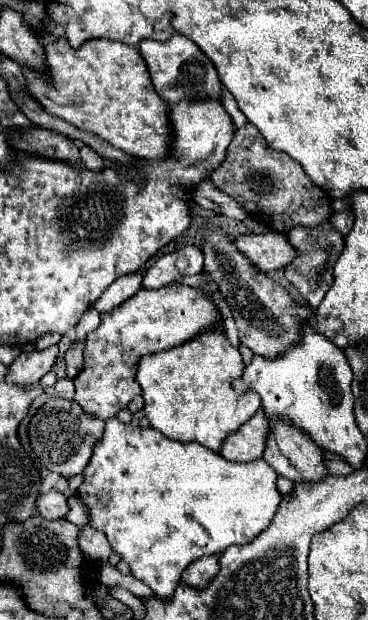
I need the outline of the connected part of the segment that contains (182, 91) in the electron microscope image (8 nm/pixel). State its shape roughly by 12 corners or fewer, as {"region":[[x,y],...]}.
{"region":[[186,36],[138,48],[168,104],[220,98],[214,64]]}

